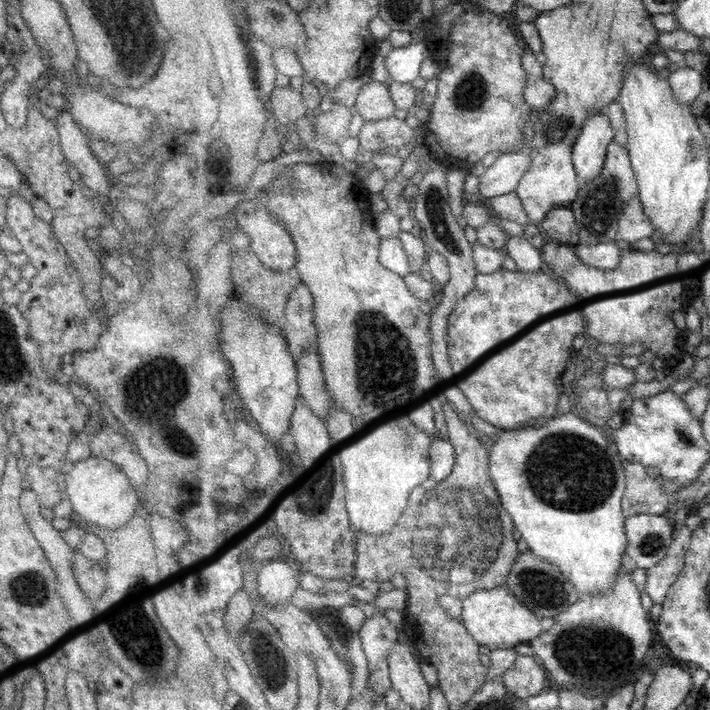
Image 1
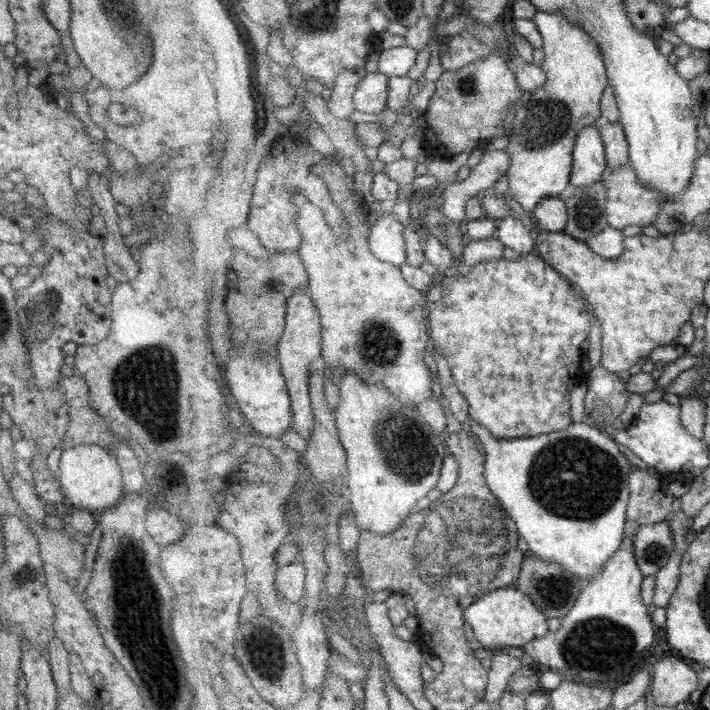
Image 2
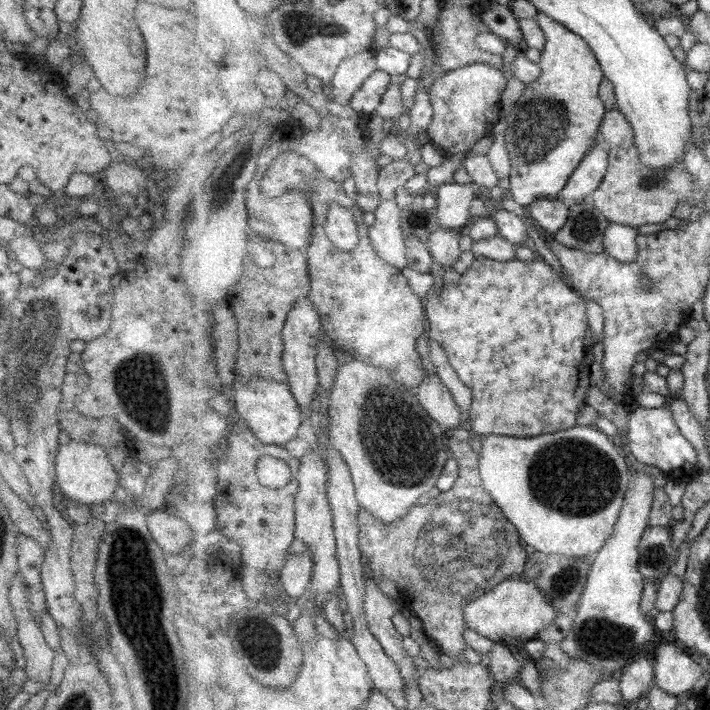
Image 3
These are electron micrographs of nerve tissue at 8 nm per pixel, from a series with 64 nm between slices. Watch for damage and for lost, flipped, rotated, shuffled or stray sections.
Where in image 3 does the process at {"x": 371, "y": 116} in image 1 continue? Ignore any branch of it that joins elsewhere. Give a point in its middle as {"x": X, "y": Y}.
{"x": 367, "y": 102}

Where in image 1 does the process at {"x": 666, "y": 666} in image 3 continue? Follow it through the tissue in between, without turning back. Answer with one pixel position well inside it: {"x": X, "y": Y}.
{"x": 672, "y": 685}

